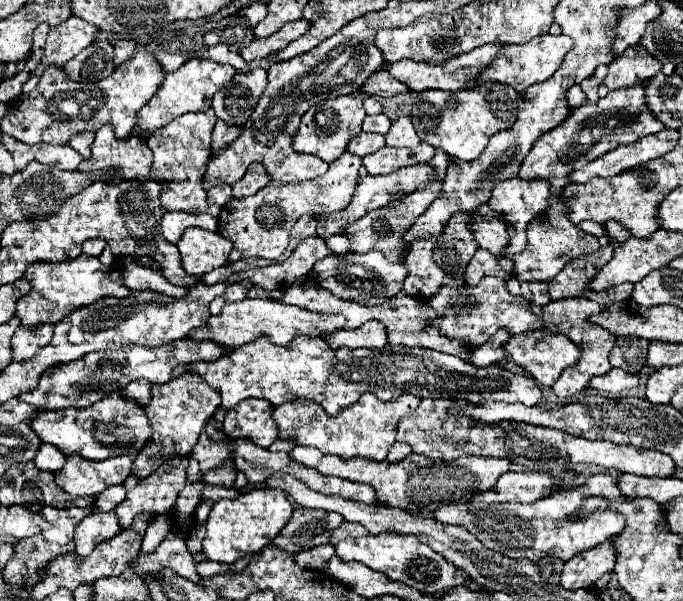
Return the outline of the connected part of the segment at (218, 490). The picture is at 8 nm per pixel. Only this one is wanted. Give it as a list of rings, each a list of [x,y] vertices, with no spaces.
[[[205,486],[201,490],[201,500],[211,500],[211,502],[217,502],[221,498],[227,498],[227,488],[223,486]]]

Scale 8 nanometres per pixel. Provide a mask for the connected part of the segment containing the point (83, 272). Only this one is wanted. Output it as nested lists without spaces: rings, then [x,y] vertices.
[[[85,254],[61,264],[51,264],[51,262],[31,264],[25,272],[25,280],[31,282],[31,292],[19,300],[19,308],[17,308],[17,318],[25,328],[35,328],[35,324],[57,324],[59,320],[63,320],[63,316],[73,312],[75,308],[95,304],[95,300],[107,296],[127,298],[131,294],[131,290],[123,284],[119,264],[105,266],[97,258]]]

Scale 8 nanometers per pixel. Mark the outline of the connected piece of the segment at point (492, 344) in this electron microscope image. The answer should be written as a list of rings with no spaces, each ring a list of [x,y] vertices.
[[[505,328],[495,332],[495,336],[491,336],[485,344],[481,344],[479,348],[475,348],[471,352],[473,364],[475,366],[489,366],[489,364],[497,364],[499,360],[507,358],[507,352],[503,352],[503,344],[507,344],[509,338],[511,338],[511,334]]]

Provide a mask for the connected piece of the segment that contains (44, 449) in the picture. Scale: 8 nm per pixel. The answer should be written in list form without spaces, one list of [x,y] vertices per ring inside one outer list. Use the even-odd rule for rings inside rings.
[[[41,444],[37,456],[35,456],[35,466],[39,470],[49,470],[49,472],[59,472],[65,464],[65,456],[63,452],[59,452],[59,448],[55,448],[53,444]]]

